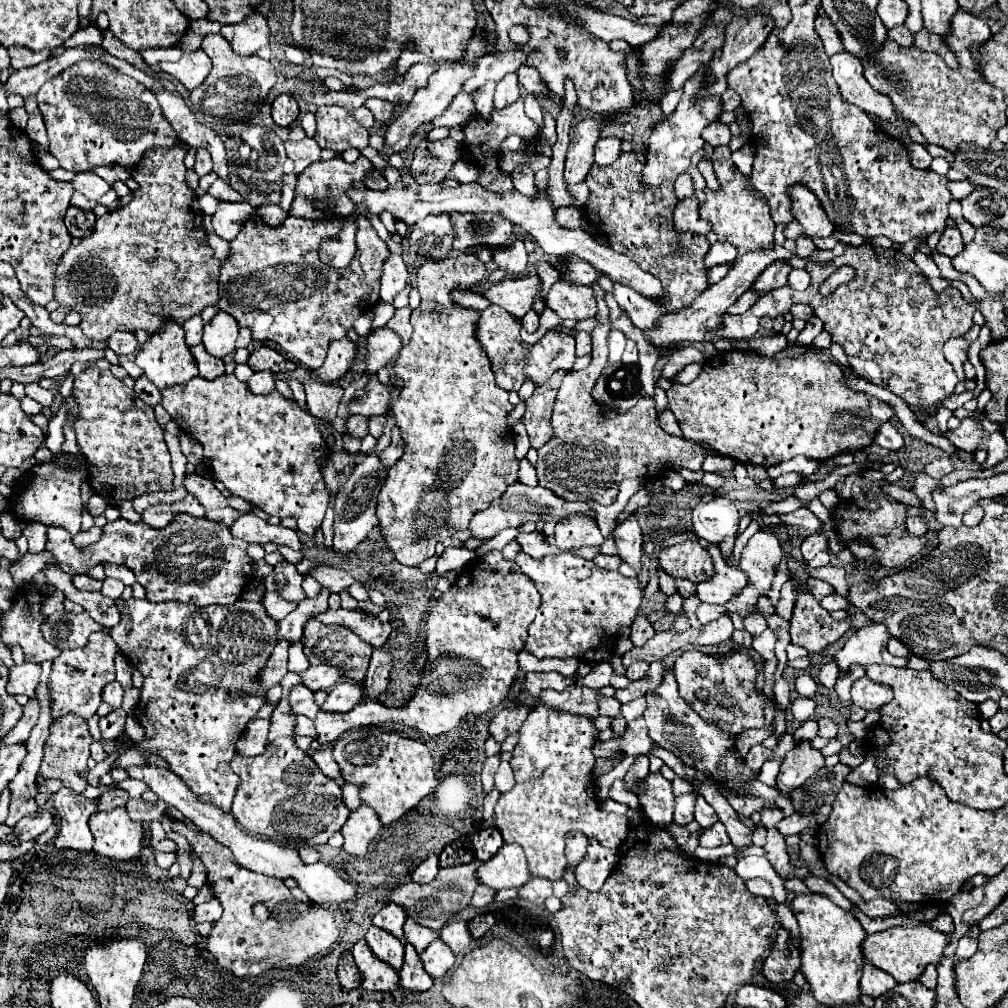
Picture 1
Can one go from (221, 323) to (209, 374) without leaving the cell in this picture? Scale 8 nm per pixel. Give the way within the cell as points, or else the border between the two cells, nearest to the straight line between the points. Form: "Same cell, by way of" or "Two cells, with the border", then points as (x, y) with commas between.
Two cells, with the border (201, 343), (206, 347), (206, 352), (208, 352), (208, 354), (211, 354), (216, 358), (222, 359)

